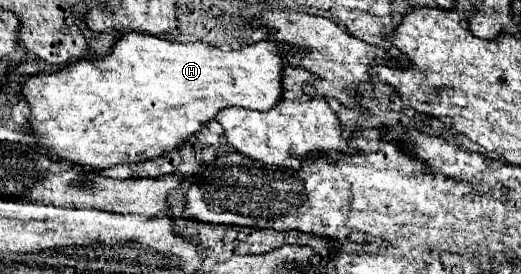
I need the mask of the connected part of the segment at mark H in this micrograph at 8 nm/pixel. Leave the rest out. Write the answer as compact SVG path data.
M140 32L124 34L104 60L80 60L54 74L38 74L22 82L22 94L32 108L30 126L38 136L38 144L84 166L114 168L118 164L136 164L162 154L170 154L182 146L222 108L242 106L250 110L270 110L282 100L282 72L288 64L286 56L300 52L298 46L278 42L258 42L242 50L220 50L204 42L180 44Z

